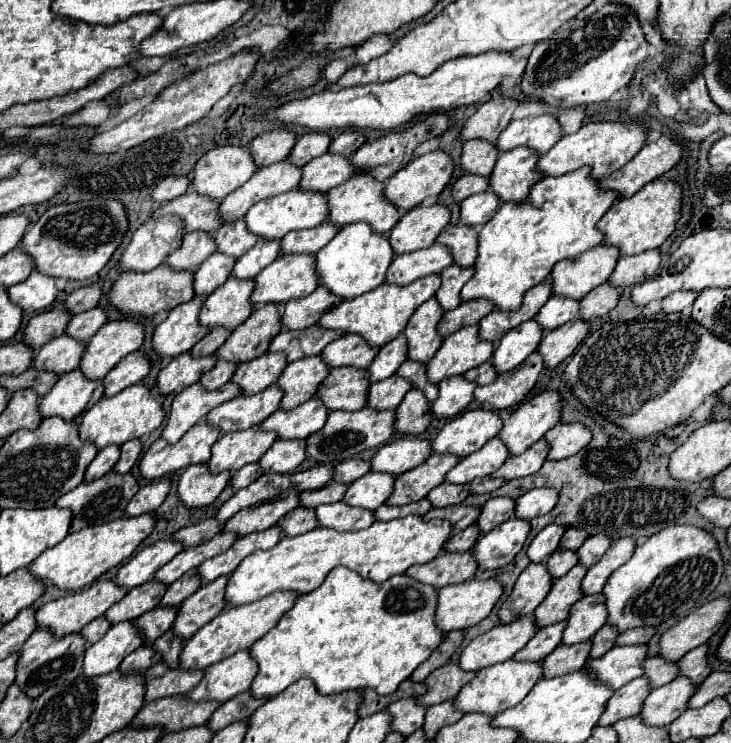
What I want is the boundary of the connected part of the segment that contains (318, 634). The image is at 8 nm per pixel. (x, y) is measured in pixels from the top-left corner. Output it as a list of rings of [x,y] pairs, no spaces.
[[[333,569],[327,575],[327,581],[323,581],[315,593],[297,597],[295,605],[279,619],[279,623],[249,647],[249,655],[259,665],[259,673],[251,683],[251,695],[259,699],[275,697],[303,677],[311,679],[321,695],[367,687],[375,689],[379,695],[393,693],[399,683],[405,681],[445,637],[433,623],[435,605],[437,591],[429,585],[411,581],[407,575],[395,575],[389,581],[371,583],[363,581],[349,569]]]

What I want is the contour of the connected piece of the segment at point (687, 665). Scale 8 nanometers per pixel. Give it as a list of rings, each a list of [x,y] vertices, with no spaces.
[[[707,645],[697,647],[689,651],[685,657],[681,657],[677,661],[677,669],[681,677],[689,677],[695,685],[699,685],[711,673],[709,663],[707,663]]]

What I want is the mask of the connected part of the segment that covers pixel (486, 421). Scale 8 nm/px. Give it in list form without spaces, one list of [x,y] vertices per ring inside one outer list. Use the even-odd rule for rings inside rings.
[[[481,407],[463,411],[437,433],[431,441],[431,449],[433,453],[449,453],[463,459],[493,439],[501,425],[503,421],[495,411]]]

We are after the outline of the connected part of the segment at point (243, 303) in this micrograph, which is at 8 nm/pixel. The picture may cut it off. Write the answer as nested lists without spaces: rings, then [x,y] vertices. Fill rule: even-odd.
[[[229,277],[221,287],[217,287],[205,299],[205,303],[199,311],[199,323],[209,329],[225,327],[225,329],[233,331],[253,311],[251,303],[247,301],[253,285],[255,285],[253,279],[239,281],[239,279]]]

